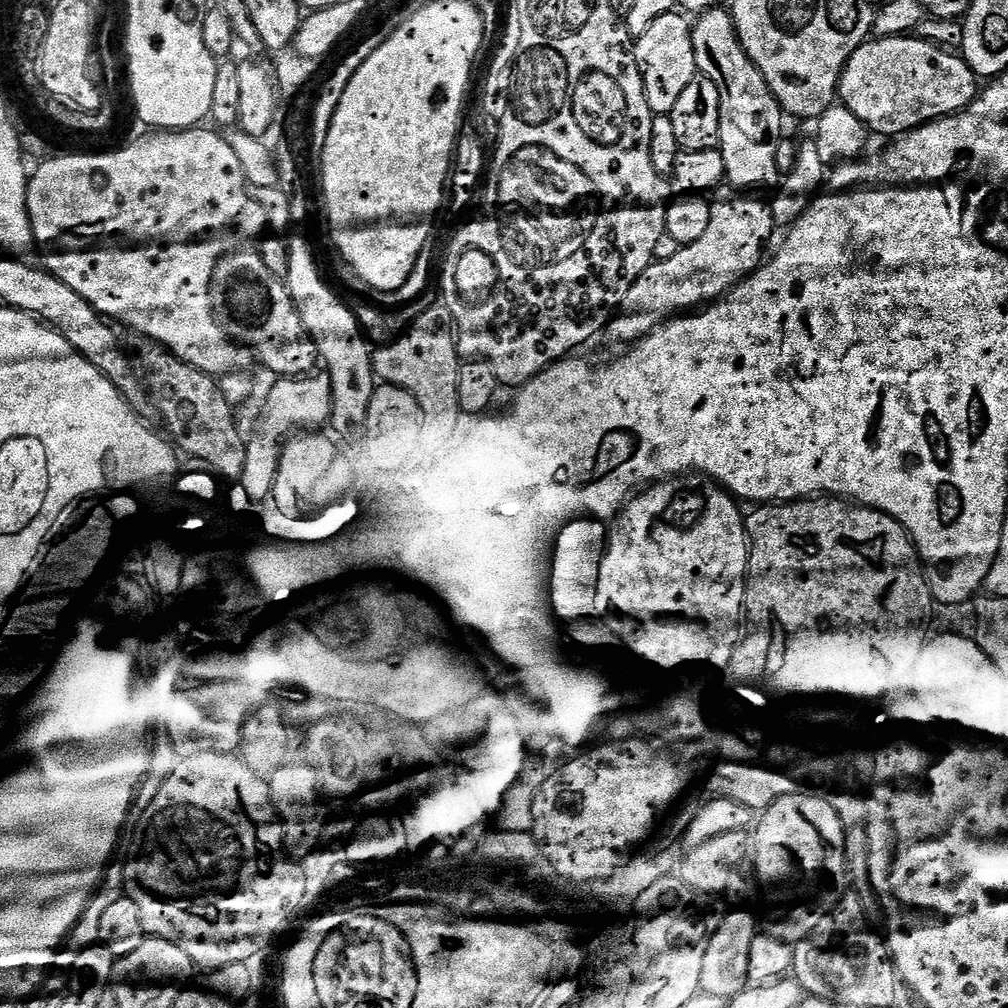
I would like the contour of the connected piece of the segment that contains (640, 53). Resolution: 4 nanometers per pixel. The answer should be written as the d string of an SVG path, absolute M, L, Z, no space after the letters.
M680 10L662 14L662 18L650 22L648 29L635 41L634 51L640 61L640 71L644 74L646 98L653 113L671 114L674 102L678 102L682 90L686 90L686 86L690 86L690 82L698 74L692 41L693 25L690 20L688 24L687 18L689 19Z

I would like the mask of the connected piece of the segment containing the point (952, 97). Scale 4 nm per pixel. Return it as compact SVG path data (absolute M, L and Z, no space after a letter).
M909 34L869 39L844 67L844 73L840 76L839 99L863 120L869 133L876 135L877 132L887 138L902 136L911 128L920 128L923 124L931 124L934 120L941 120L944 116L952 116L963 108L969 108L982 91L981 81L963 55L955 56L928 40L916 38Z

